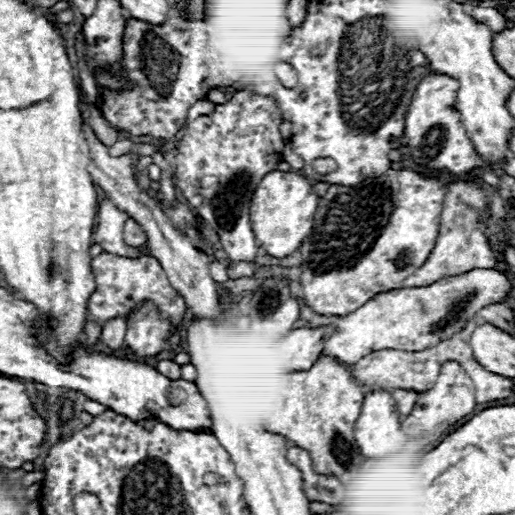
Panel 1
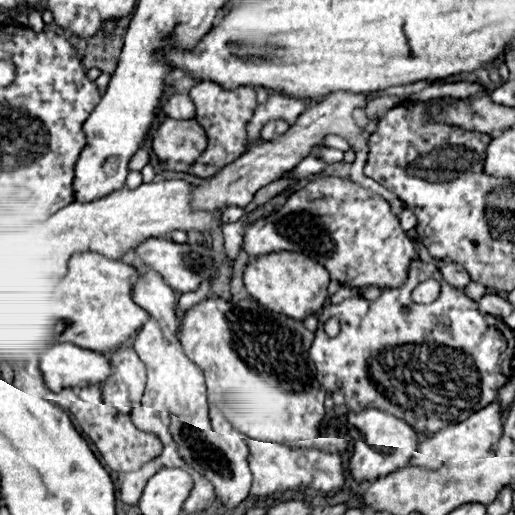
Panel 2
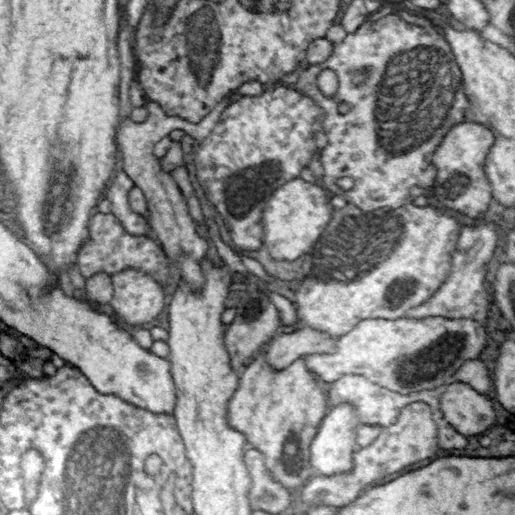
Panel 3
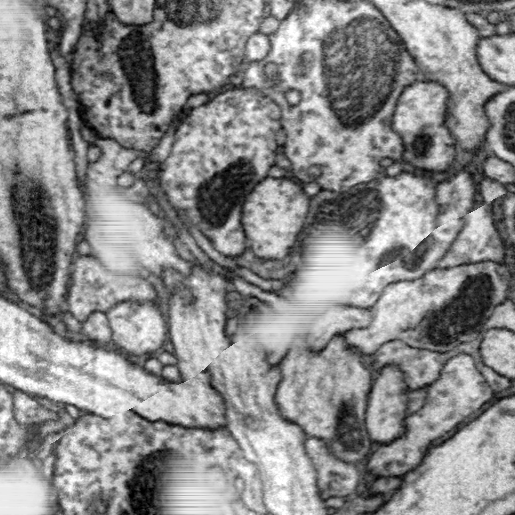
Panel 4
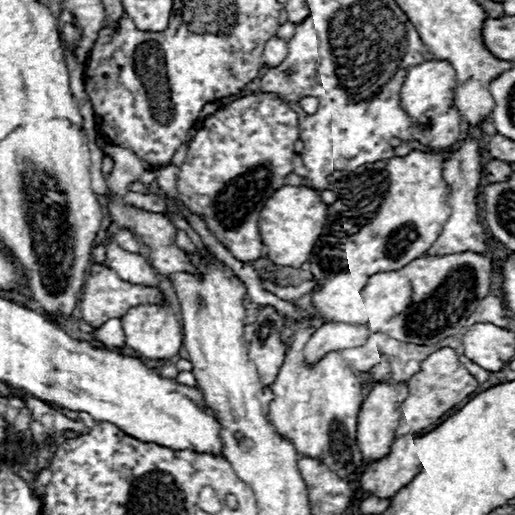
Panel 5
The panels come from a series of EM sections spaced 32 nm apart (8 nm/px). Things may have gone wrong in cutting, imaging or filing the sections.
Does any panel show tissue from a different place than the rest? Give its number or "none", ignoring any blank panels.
none

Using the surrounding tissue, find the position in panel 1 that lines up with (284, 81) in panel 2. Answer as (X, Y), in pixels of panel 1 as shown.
(81, 225)

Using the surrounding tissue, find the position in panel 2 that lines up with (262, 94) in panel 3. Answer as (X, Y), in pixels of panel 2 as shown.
(404, 229)

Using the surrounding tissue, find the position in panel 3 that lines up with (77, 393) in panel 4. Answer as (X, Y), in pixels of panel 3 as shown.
(63, 344)

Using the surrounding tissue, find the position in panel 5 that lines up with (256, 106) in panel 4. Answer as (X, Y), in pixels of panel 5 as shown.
(272, 114)

